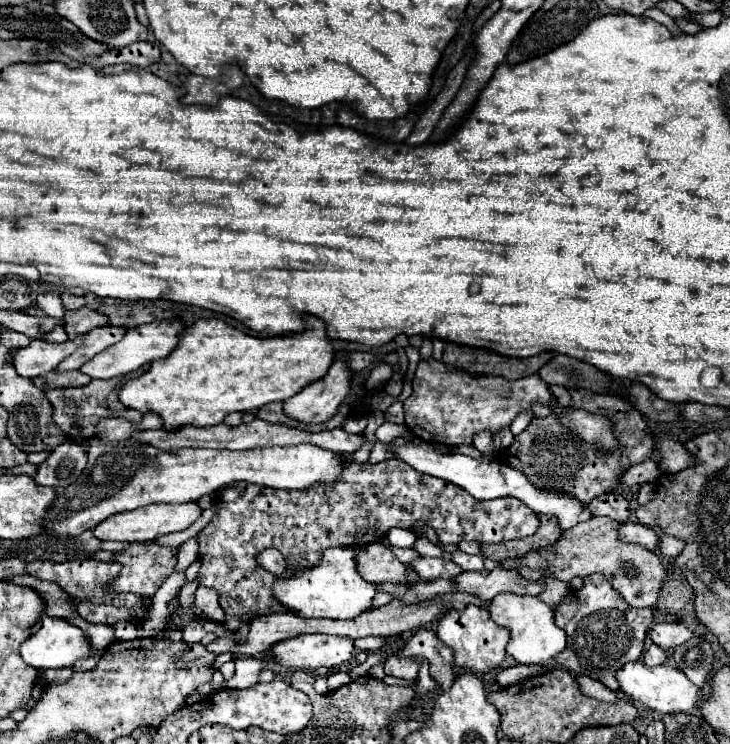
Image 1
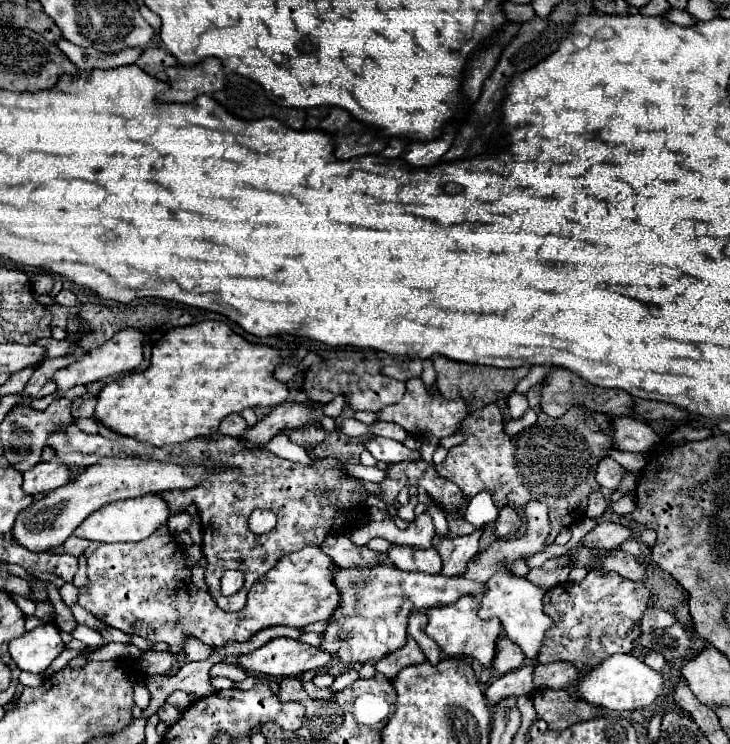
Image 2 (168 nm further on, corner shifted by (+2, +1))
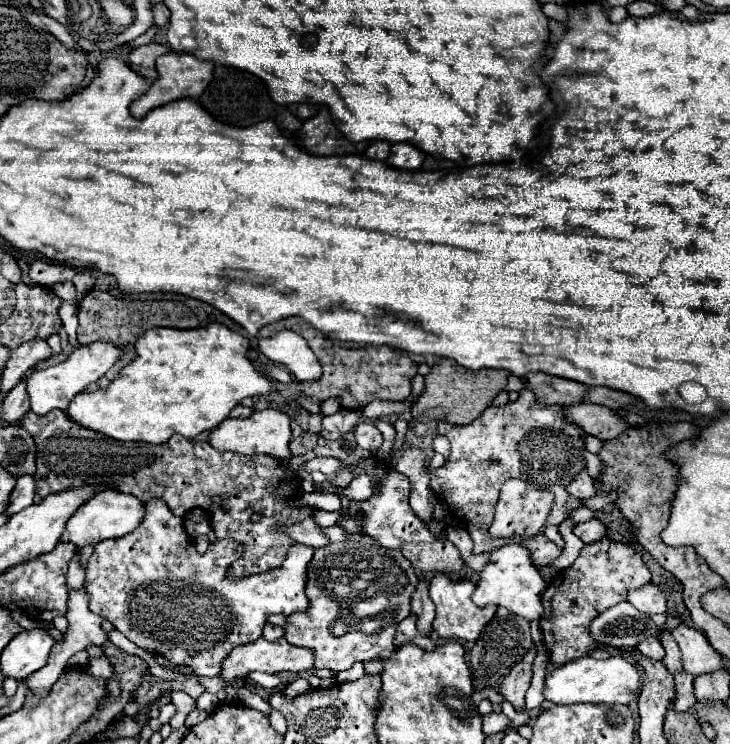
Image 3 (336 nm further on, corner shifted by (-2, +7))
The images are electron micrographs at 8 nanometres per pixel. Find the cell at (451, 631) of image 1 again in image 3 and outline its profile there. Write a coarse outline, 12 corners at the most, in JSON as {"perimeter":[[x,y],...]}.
{"perimeter":[[432,576],[432,628],[444,640],[476,642],[496,606],[472,602],[476,584]]}

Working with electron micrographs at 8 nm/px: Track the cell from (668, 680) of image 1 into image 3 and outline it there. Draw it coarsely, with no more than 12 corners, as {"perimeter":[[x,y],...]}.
{"perimeter":[[592,656],[552,668],[554,704],[630,704],[642,686],[636,664]]}

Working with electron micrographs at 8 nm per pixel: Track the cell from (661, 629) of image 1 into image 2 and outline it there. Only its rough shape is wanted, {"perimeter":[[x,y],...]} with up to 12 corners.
{"perimeter":[[658,606],[644,610],[642,630],[668,628],[676,618]]}

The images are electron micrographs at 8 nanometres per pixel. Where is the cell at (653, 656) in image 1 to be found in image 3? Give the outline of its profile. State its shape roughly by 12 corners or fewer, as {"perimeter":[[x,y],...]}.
{"perimeter":[[648,638],[638,644],[642,656],[662,660],[664,648],[658,638]]}

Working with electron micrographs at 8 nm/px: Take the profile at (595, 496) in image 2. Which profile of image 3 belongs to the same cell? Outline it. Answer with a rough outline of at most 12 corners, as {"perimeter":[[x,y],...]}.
{"perimeter":[[580,472],[568,486],[568,492],[576,498],[594,498],[596,484]]}

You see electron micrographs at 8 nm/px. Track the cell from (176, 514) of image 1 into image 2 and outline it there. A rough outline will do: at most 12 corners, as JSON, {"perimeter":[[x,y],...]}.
{"perimeter":[[148,494],[92,512],[74,536],[140,542],[170,518]]}

